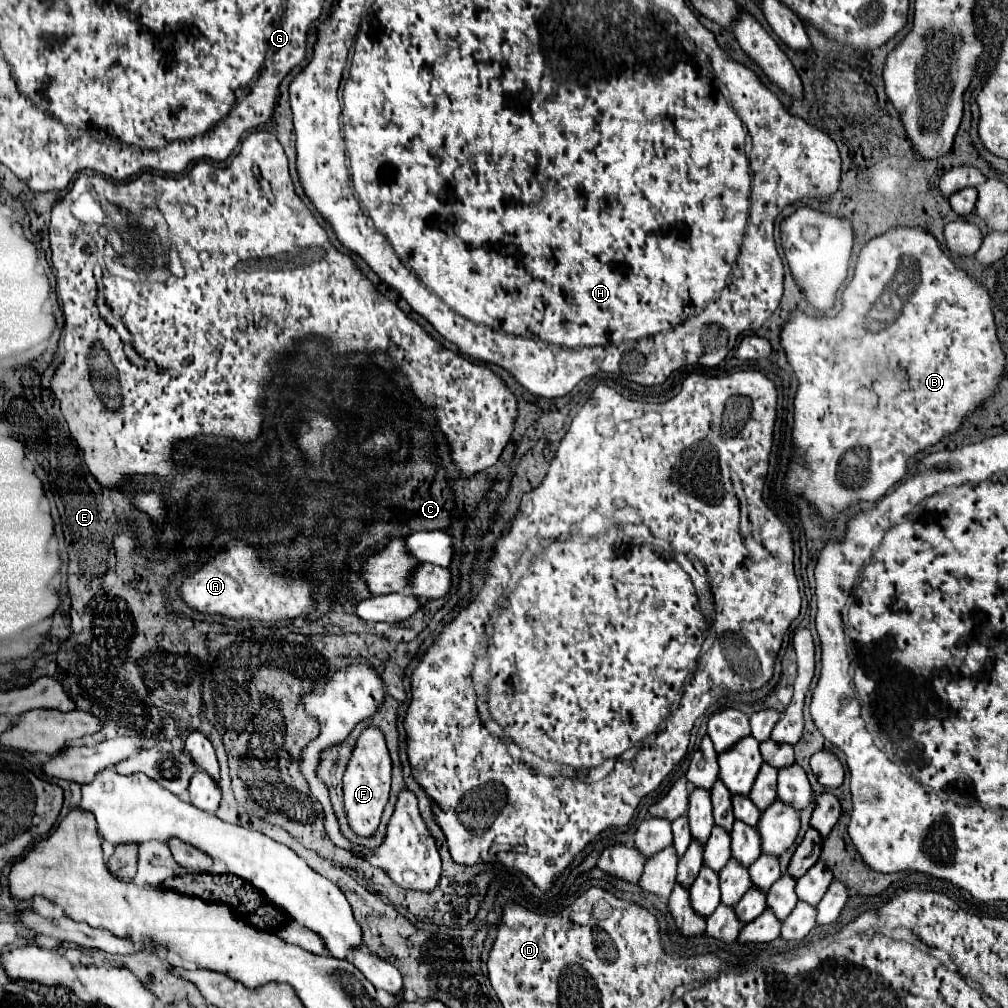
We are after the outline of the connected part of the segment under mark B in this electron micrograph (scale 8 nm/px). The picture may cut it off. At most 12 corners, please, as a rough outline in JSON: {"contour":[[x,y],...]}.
{"contour":[[925,230],[793,312],[787,494],[877,502],[1005,372]]}

